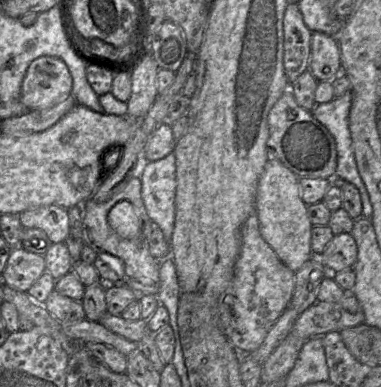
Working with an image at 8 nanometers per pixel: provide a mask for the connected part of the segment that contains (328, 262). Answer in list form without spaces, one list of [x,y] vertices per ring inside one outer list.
[[[350,233],[334,235],[319,256],[328,273],[353,268],[357,260],[357,245]]]

